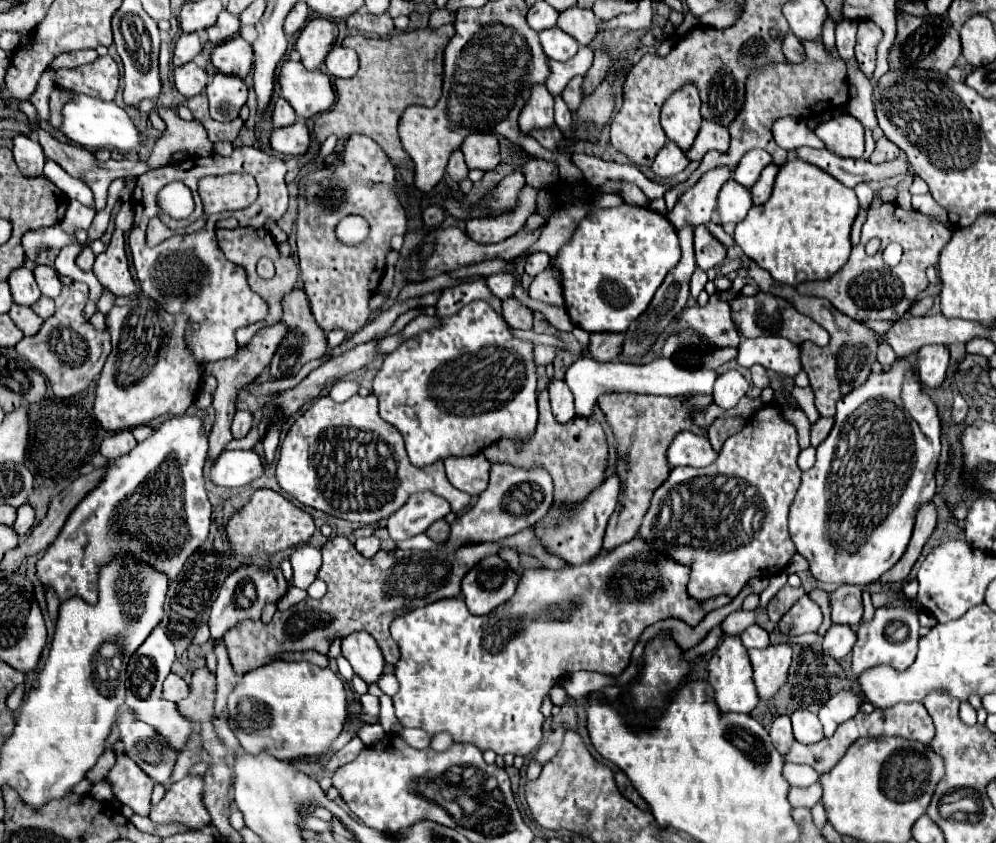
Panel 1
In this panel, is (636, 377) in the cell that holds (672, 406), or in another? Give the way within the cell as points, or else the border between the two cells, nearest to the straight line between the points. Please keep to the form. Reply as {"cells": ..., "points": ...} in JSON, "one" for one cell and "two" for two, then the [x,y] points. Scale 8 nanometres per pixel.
{"cells":"two","points":[[597,404],[598,399],[602,395],[605,395],[606,393],[622,391],[639,394],[667,395],[668,397],[678,395],[691,396]]}

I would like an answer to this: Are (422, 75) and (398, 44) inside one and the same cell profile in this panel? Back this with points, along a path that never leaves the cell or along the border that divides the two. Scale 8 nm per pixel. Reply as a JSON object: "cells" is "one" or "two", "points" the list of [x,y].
{"cells":"one","points":[[414,57]]}

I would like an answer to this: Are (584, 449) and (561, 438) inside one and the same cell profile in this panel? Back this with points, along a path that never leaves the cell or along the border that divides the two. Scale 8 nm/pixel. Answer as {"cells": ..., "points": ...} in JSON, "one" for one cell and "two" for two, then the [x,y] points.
{"cells":"one","points":[[572,444]]}

